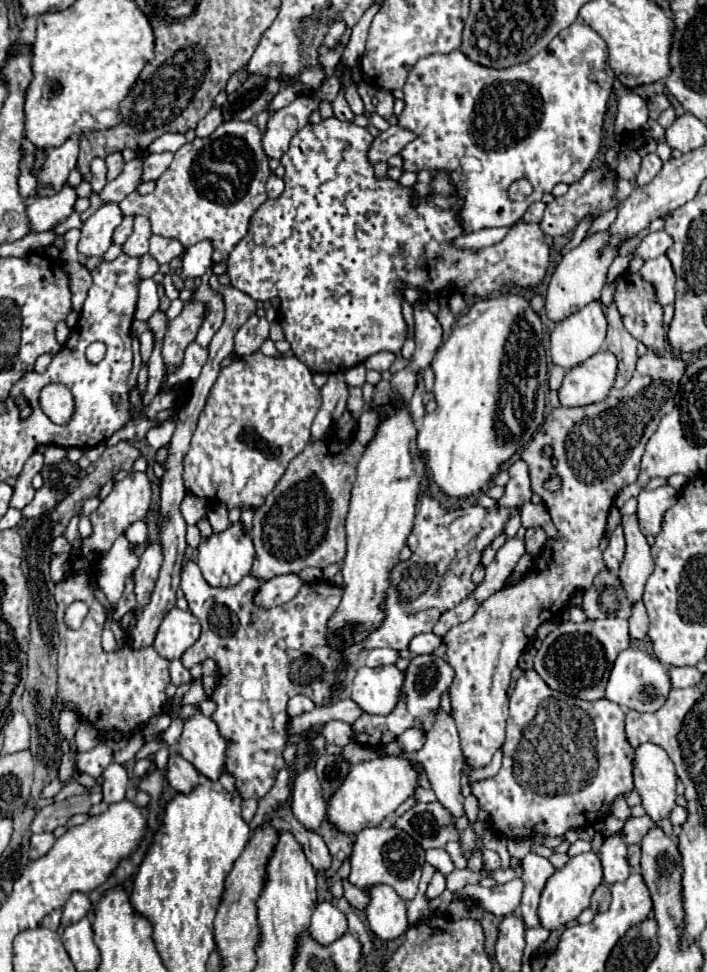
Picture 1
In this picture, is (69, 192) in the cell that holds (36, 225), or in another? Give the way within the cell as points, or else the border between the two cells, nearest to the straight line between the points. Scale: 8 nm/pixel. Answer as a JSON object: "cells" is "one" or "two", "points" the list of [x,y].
{"cells":"one","points":[[53,210]]}

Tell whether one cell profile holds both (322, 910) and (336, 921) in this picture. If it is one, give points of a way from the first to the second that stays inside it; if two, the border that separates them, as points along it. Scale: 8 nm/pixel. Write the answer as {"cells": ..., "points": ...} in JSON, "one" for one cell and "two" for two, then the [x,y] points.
{"cells":"one","points":[[334,917]]}

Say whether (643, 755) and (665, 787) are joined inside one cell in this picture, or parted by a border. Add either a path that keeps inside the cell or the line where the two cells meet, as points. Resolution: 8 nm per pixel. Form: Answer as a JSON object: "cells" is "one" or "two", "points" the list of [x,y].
{"cells":"one","points":[[652,772]]}

